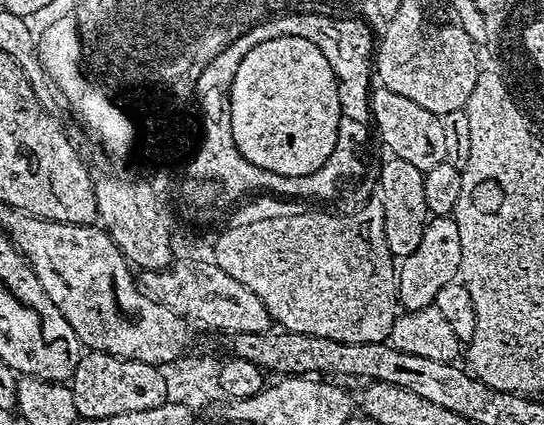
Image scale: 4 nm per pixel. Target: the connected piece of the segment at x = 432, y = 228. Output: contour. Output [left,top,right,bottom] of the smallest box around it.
[397,217,461,312]

